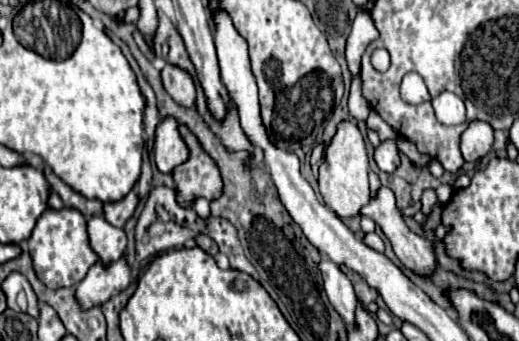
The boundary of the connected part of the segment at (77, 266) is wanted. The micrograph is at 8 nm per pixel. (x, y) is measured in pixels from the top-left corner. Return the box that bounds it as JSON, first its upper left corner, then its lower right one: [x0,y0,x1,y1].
[28,207,98,289]

